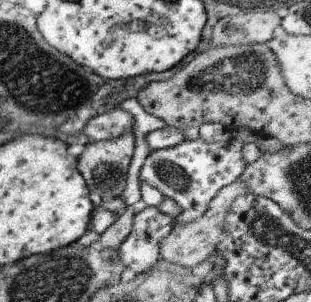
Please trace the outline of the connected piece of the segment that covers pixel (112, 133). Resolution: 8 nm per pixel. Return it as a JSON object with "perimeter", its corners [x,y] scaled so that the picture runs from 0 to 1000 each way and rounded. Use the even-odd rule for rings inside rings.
{"perimeter":[[[383,351],[328,381],[289,377],[257,447],[277,470],[341,467],[383,457],[412,427],[431,430],[431,391]]]}

